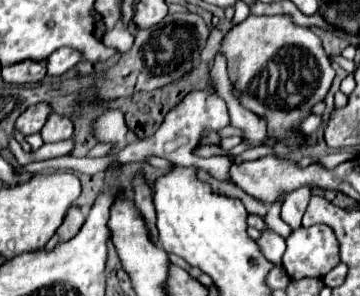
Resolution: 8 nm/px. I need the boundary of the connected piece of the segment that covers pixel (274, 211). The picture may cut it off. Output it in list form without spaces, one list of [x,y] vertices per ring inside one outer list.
[[[280,199],[279,201],[271,204],[264,221],[268,227],[286,239],[292,232],[292,229],[284,223],[280,217],[282,203],[283,199]]]

